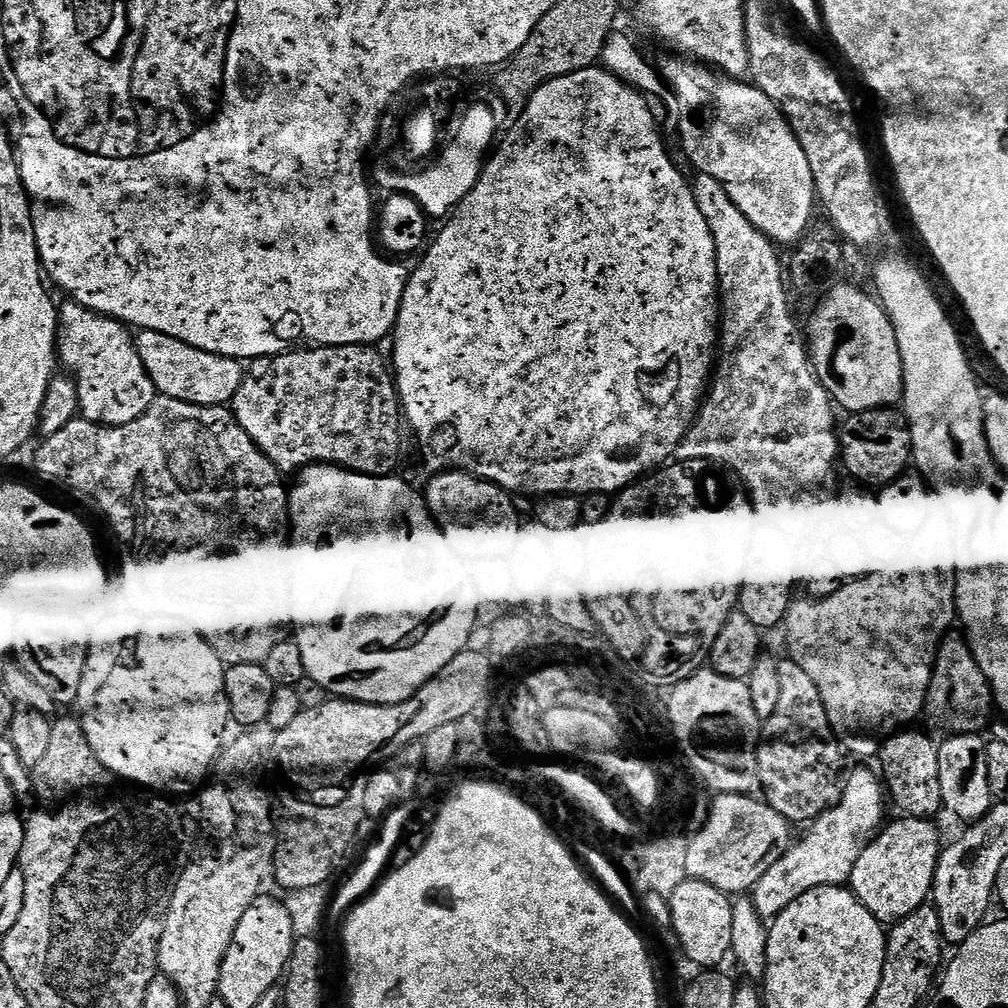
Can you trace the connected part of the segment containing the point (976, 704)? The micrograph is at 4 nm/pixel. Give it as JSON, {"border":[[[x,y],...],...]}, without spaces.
{"border":[[[960,634],[945,636],[940,642],[940,649],[936,651],[936,664],[932,667],[926,716],[929,716],[944,734],[980,734],[989,727],[993,719],[992,708],[994,712],[992,688],[988,684],[986,674],[978,666],[976,655],[967,639]]]}

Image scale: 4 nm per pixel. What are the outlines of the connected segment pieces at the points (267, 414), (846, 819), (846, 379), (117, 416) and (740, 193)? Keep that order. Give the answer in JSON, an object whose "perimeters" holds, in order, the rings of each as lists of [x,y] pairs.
{"perimeters":[[[[347,344],[346,346],[312,346],[309,352],[295,352],[289,350],[273,359],[272,364],[260,377],[255,380],[252,374],[245,375],[243,382],[238,386],[238,394],[234,394],[230,405],[232,412],[236,416],[236,421],[250,434],[250,438],[270,458],[270,462],[281,473],[291,474],[299,473],[301,470],[313,464],[326,464],[343,468],[349,472],[360,472],[363,476],[391,476],[397,470],[396,463],[400,460],[400,424],[402,428],[402,409],[400,407],[400,398],[396,395],[396,382],[393,373],[390,371],[390,364],[387,359],[384,360],[376,353],[375,347],[367,344]]],[[[856,768],[853,772],[851,769],[847,773],[844,792],[840,796],[840,801],[820,815],[817,820],[812,821],[810,827],[805,831],[809,832],[801,840],[799,837],[785,852],[784,856],[778,862],[774,862],[774,866],[770,866],[770,870],[766,870],[764,877],[756,883],[750,897],[758,898],[757,910],[762,910],[762,914],[774,914],[776,916],[778,908],[790,906],[790,902],[802,898],[802,894],[806,894],[810,890],[831,884],[847,885],[852,879],[854,864],[858,862],[858,858],[862,858],[862,852],[866,850],[866,846],[870,846],[872,840],[876,839],[881,828],[885,827],[884,800],[886,804],[886,788],[877,773],[875,776],[868,768]]],[[[855,283],[840,284],[837,288],[832,288],[820,300],[820,305],[812,312],[812,321],[808,324],[808,332],[806,328],[806,347],[810,353],[810,363],[812,371],[815,372],[820,384],[826,389],[828,395],[832,397],[837,405],[840,404],[845,408],[845,413],[865,412],[871,408],[887,408],[896,406],[901,403],[904,394],[904,375],[902,374],[902,354],[898,350],[898,338],[894,334],[894,326],[890,322],[890,318],[884,312],[884,305],[880,303],[875,295],[863,292],[863,287],[857,286]]],[[[75,302],[58,308],[58,360],[76,381],[79,415],[109,428],[134,422],[152,405],[158,393],[142,366],[133,333],[119,320],[91,312]]],[[[672,58],[662,68],[662,77],[671,99],[676,100],[676,124],[680,127],[680,144],[697,173],[705,172],[710,178],[718,178],[730,194],[734,206],[750,218],[757,230],[777,245],[795,245],[813,223],[812,211],[818,208],[816,183],[806,159],[806,150],[798,142],[788,119],[761,88],[740,78],[717,72],[695,60]]]]}

